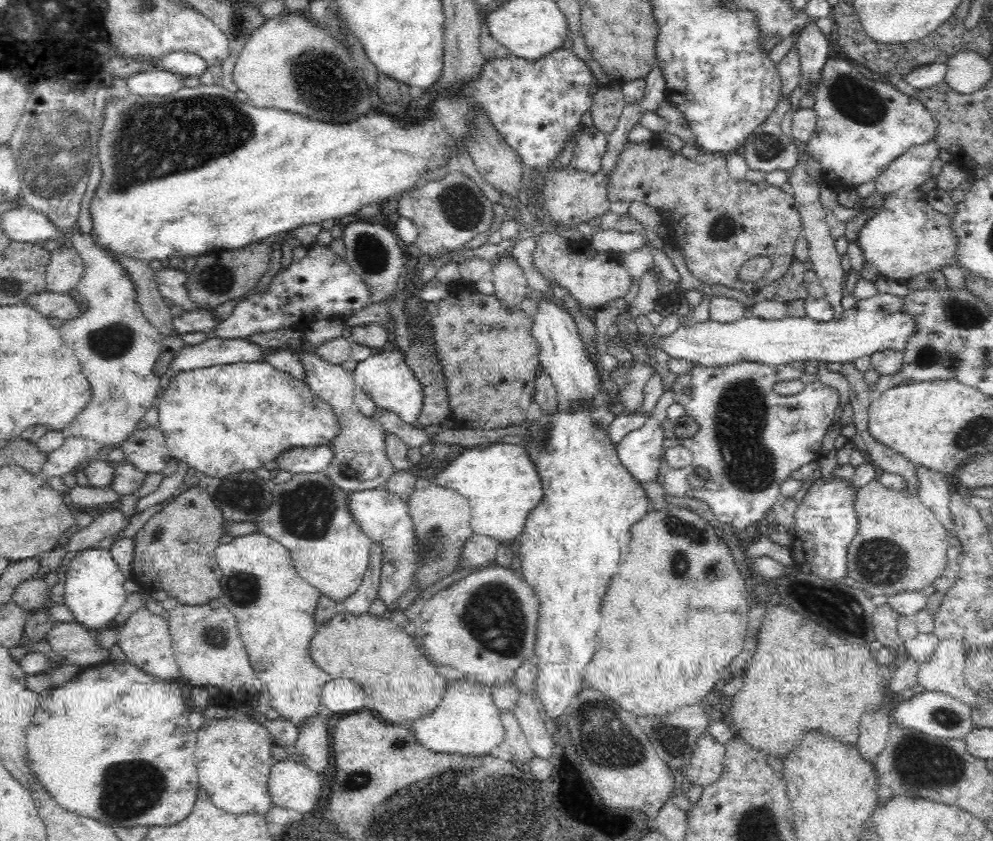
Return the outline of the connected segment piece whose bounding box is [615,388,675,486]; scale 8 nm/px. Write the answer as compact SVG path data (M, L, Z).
M674 389L665 390L662 396L658 398L654 410L652 410L651 415L646 419L646 422L638 428L638 430L632 430L622 438L622 440L615 445L616 455L622 463L622 467L626 468L626 471L631 474L631 476L640 485L648 484L648 482L657 482L659 468L661 465L661 460L664 457L664 452L662 452L664 439L664 430L661 427L662 422L667 419L667 408L675 402L675 392Z

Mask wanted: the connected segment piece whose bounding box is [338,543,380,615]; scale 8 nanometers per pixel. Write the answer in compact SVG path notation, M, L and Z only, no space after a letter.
M373 543L368 568L364 573L362 584L354 594L344 598L339 603L339 611L346 611L350 615L363 615L368 613L368 608L376 598L378 578L380 576L380 545Z

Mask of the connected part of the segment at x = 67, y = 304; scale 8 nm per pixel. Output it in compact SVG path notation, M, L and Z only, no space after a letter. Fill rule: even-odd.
M48 290L30 295L27 298L27 304L47 318L54 317L67 321L82 314L74 297L65 294L54 294Z

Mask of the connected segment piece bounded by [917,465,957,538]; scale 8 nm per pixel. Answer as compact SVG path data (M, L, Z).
M917 466L919 487L917 495L924 506L927 506L934 517L946 532L948 536L957 538L955 533L955 524L949 507L950 491L948 490L948 482L946 476L932 469Z

